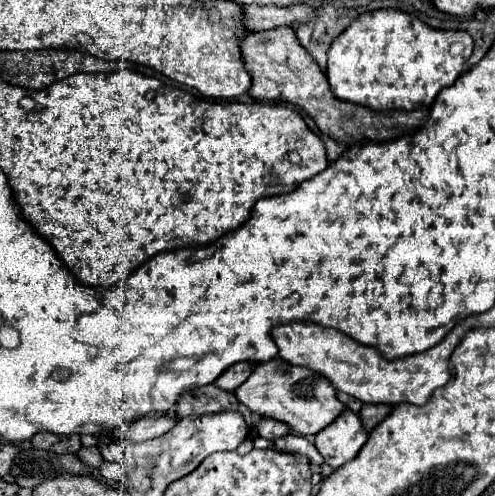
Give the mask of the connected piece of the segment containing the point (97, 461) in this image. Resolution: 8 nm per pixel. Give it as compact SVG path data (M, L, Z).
M81 447L79 453L77 453L77 457L79 457L85 465L89 465L89 467L99 467L99 465L103 463L103 457L101 457L99 447Z

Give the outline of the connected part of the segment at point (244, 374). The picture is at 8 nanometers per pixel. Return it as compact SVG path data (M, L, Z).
M235 363L235 365L231 365L231 367L215 381L215 385L217 385L219 389L225 389L225 391L235 391L241 383L245 383L245 381L249 379L251 371L253 371L253 365L251 365L251 363Z

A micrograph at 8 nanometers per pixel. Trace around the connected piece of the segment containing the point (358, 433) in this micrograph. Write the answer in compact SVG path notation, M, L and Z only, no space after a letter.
M345 409L331 425L315 435L315 447L329 467L339 469L359 453L367 437L369 433L363 429L359 415Z

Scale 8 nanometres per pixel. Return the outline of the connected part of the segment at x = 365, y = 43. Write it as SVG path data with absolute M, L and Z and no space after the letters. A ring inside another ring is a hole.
M377 9L357 17L327 51L327 81L335 97L357 105L367 105L375 111L415 111L431 107L443 87L449 87L461 75L473 51L473 39L467 31L439 31L421 19L399 9Z

